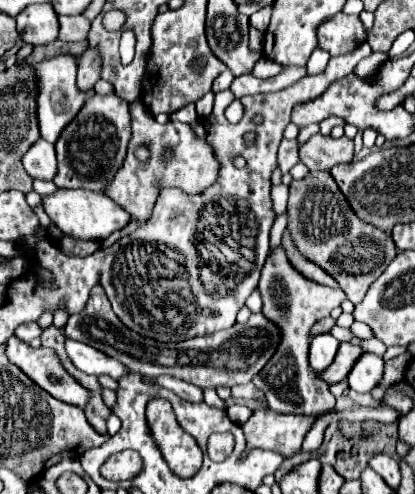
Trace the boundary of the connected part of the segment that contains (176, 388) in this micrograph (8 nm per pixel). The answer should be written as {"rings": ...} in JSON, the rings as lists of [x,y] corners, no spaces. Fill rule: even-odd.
{"rings":[[[160,376],[160,378],[156,378],[156,380],[144,378],[144,380],[146,380],[146,382],[152,382],[152,384],[158,384],[158,386],[162,386],[162,388],[168,388],[168,390],[172,390],[176,396],[180,396],[180,398],[184,398],[184,400],[188,400],[188,402],[204,402],[202,388],[198,388],[198,386],[194,386],[194,384],[188,384],[188,382],[184,382],[184,380],[176,380],[176,378],[172,378],[172,376]]]}

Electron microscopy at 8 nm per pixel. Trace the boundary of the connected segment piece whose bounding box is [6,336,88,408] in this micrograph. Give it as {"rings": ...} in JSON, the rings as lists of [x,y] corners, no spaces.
{"rings":[[[12,336],[6,342],[6,356],[16,364],[34,384],[44,388],[50,396],[60,402],[86,406],[88,390],[82,388],[60,364],[58,356],[50,348],[30,348]]]}

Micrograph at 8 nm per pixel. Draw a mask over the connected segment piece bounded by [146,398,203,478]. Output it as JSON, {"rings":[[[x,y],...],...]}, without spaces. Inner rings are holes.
{"rings":[[[152,398],[146,406],[146,422],[166,464],[181,478],[194,476],[201,466],[203,452],[194,438],[180,438],[190,434],[180,428],[172,404],[164,398]]]}

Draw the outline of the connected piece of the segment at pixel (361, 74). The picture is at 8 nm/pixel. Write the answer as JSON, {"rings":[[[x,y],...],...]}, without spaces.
{"rings":[[[372,52],[372,56],[360,60],[360,64],[354,68],[354,74],[360,80],[368,80],[372,82],[372,76],[376,76],[376,72],[380,72],[380,64],[384,64],[388,60],[388,54],[380,54],[380,52]]]}

